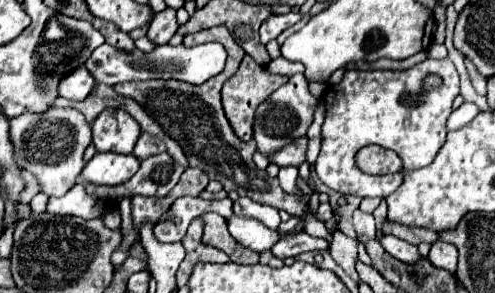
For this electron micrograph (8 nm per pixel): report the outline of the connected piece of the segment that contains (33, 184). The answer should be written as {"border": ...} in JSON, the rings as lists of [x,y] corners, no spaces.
{"border":[[[23,169],[21,172],[22,178],[25,180],[25,189],[21,192],[20,198],[22,204],[29,204],[31,199],[39,192],[41,192],[41,187],[37,182],[36,178],[29,173],[27,170]]]}

